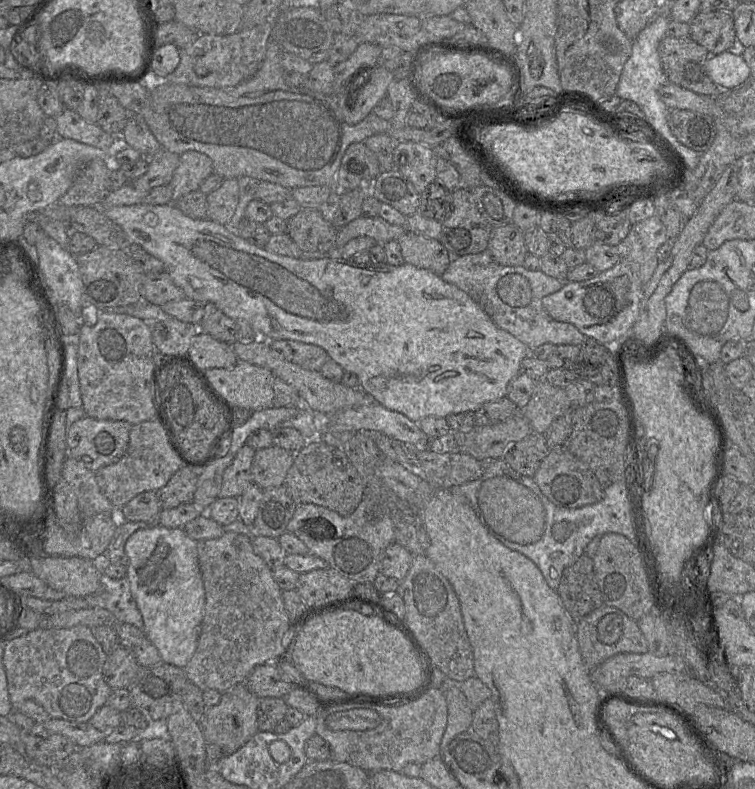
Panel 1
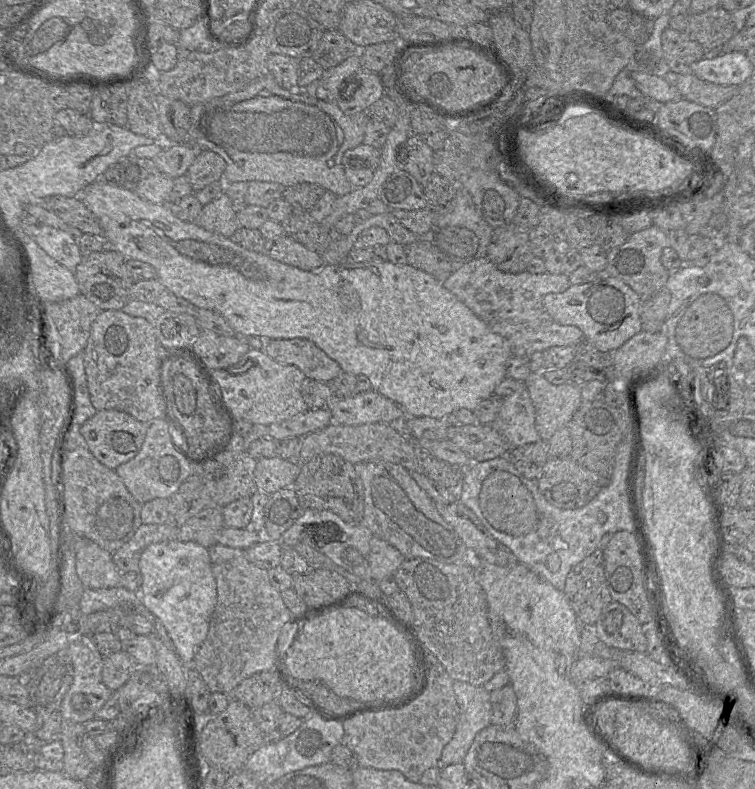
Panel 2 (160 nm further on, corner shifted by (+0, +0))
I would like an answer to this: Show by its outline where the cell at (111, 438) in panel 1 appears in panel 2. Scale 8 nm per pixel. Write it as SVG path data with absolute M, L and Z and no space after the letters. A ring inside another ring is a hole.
M115 409L97 411L94 416L80 426L80 433L84 437L90 452L104 466L115 470L134 458L140 451L145 440L149 422L141 422L131 415Z

